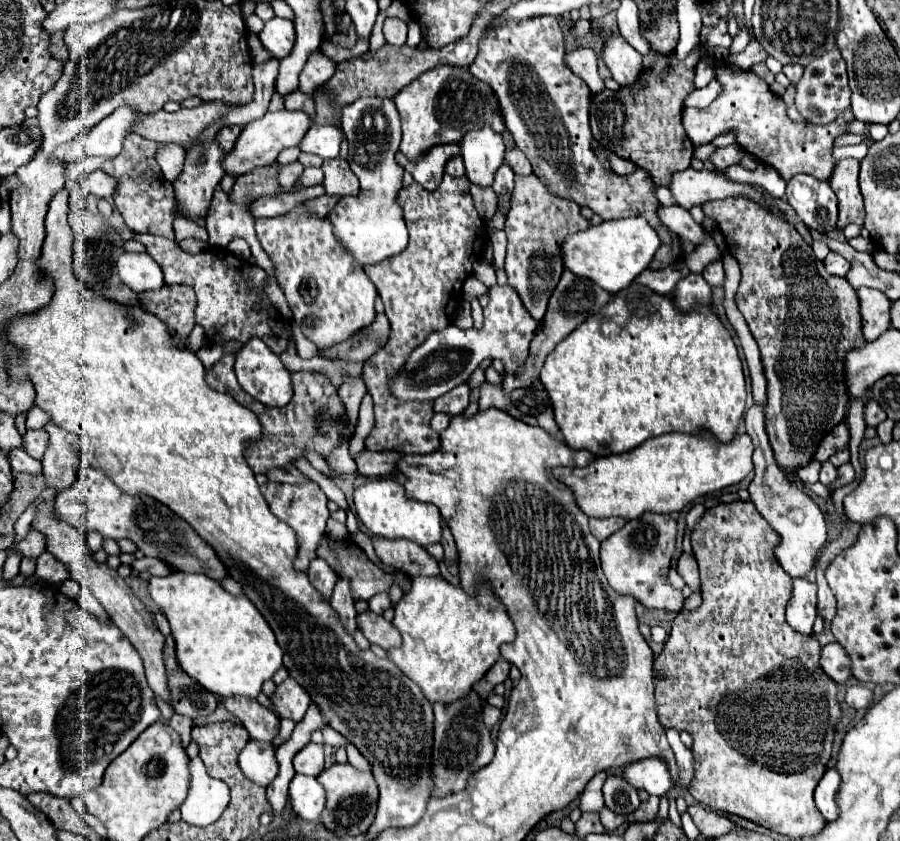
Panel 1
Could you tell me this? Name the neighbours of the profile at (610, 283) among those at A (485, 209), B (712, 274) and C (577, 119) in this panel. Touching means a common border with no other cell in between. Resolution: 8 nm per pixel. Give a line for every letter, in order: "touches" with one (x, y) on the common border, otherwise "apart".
A: apart
B: apart
C: touches (649, 223)

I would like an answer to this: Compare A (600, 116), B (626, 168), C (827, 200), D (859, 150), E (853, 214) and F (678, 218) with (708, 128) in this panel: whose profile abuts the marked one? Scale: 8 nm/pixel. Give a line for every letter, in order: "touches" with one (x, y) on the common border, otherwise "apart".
A: touches (684, 129)
B: apart
C: touches (809, 175)
D: touches (832, 155)
E: touches (832, 171)
F: apart

